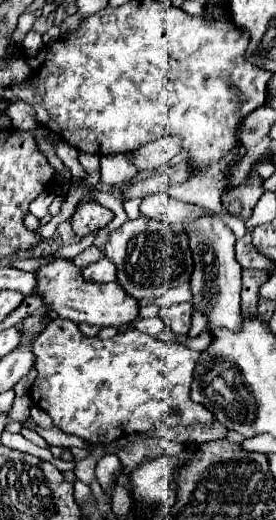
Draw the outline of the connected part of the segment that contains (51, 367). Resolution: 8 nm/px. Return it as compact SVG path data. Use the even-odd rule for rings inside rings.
M53 319L45 329L43 333L33 341L33 353L37 357L37 379L33 381L31 389L29 389L29 395L33 399L33 403L47 411L49 417L53 419L53 425L59 427L63 433L69 433L69 435L77 435L81 439L85 439L87 443L111 443L115 439L119 439L121 435L131 435L131 433L141 433L141 431L149 431L157 425L163 425L167 423L169 427L175 427L175 425L195 425L195 423L201 423L201 425L209 425L215 421L215 417L199 403L193 403L191 397L189 397L189 389L191 389L191 381L193 381L193 367L195 367L195 361L199 357L197 351L189 349L189 347L183 347L179 343L163 343L151 335L145 335L145 333L139 333L139 331L123 331L119 335L115 335L113 339L97 339L97 337L87 337L79 331L77 323L73 321L67 321L67 319Z

